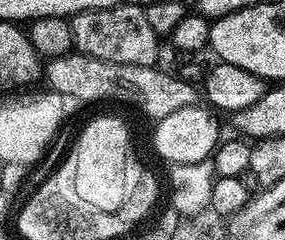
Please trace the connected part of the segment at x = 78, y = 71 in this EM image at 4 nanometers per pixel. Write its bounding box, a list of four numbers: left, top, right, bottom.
[44,50,200,122]

